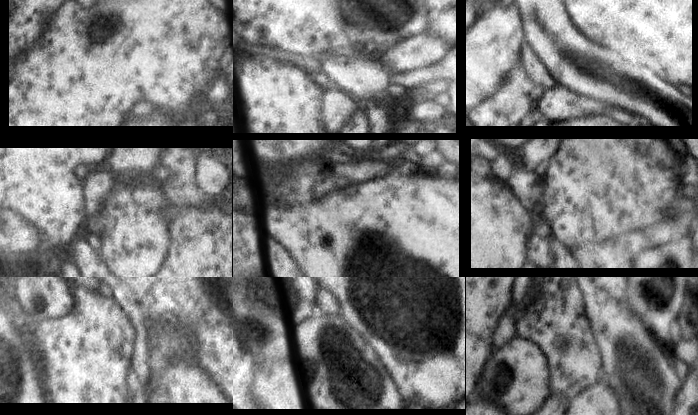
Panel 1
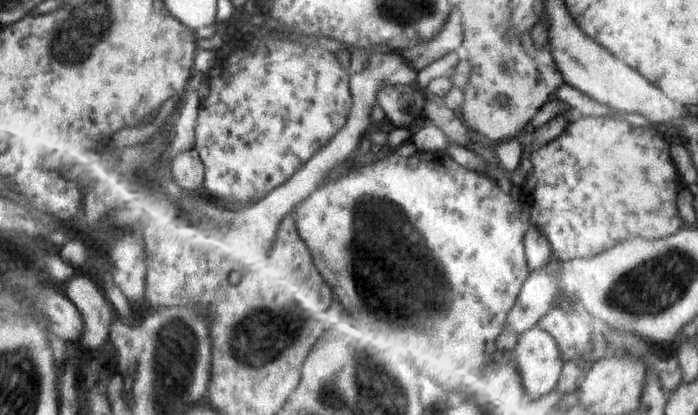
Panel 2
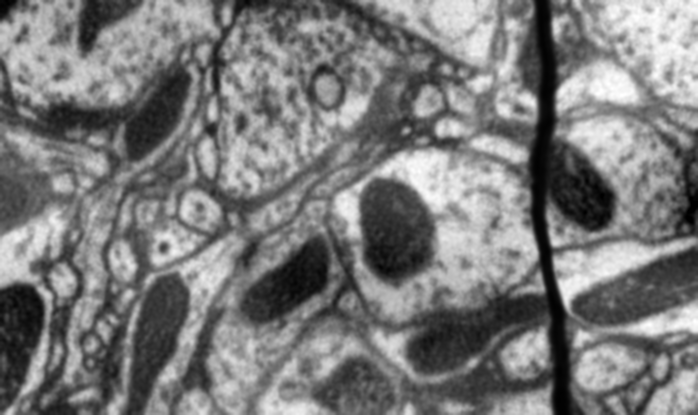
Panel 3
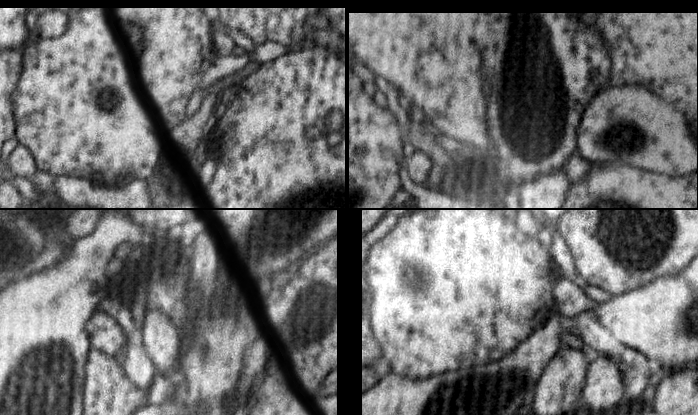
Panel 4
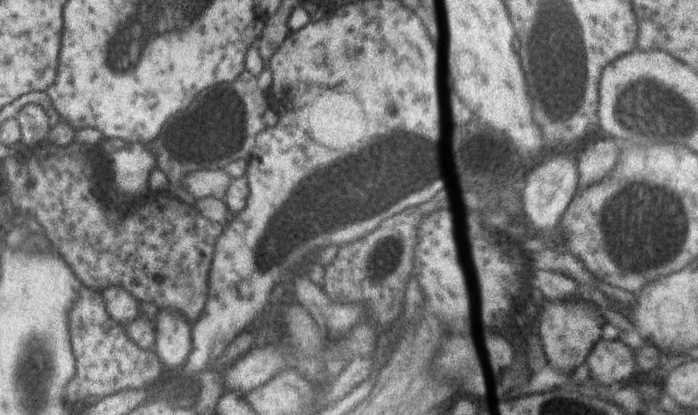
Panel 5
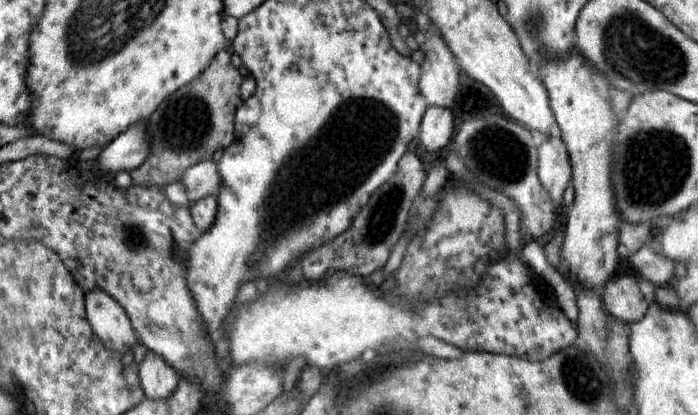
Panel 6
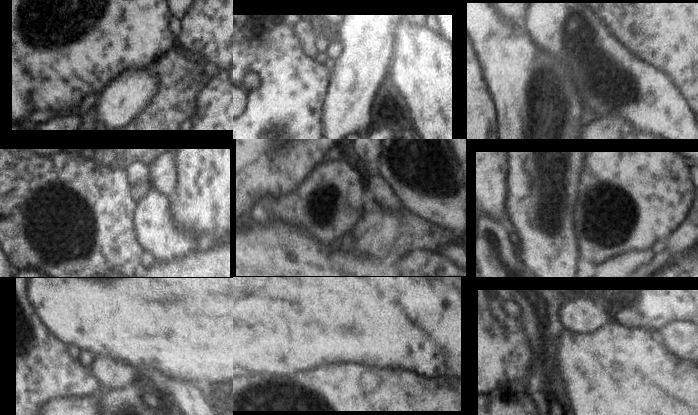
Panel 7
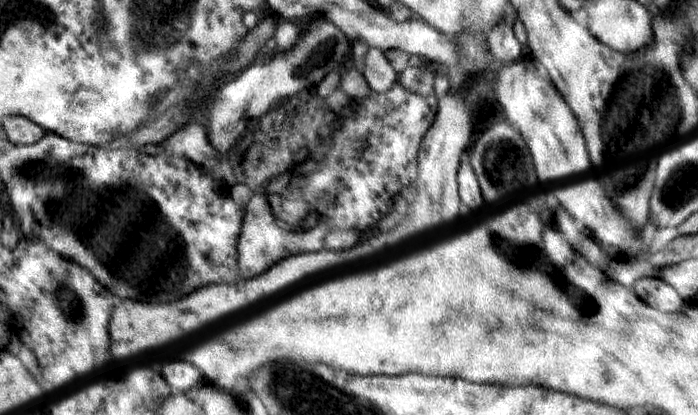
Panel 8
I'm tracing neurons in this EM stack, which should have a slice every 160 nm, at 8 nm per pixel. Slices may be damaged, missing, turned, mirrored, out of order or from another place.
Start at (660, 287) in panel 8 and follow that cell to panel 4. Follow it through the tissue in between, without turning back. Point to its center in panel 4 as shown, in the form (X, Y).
(604, 388)

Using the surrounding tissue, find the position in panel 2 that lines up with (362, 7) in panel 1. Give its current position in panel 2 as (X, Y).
(377, 6)

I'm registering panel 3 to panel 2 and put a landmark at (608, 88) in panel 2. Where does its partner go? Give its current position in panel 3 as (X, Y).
(607, 86)

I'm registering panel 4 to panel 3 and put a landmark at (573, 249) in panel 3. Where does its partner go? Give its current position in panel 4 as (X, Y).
(622, 283)

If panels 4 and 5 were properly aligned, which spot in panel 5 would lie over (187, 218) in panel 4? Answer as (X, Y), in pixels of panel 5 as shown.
(195, 191)

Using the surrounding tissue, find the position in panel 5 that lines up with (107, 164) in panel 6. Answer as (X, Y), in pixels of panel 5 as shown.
(144, 150)

